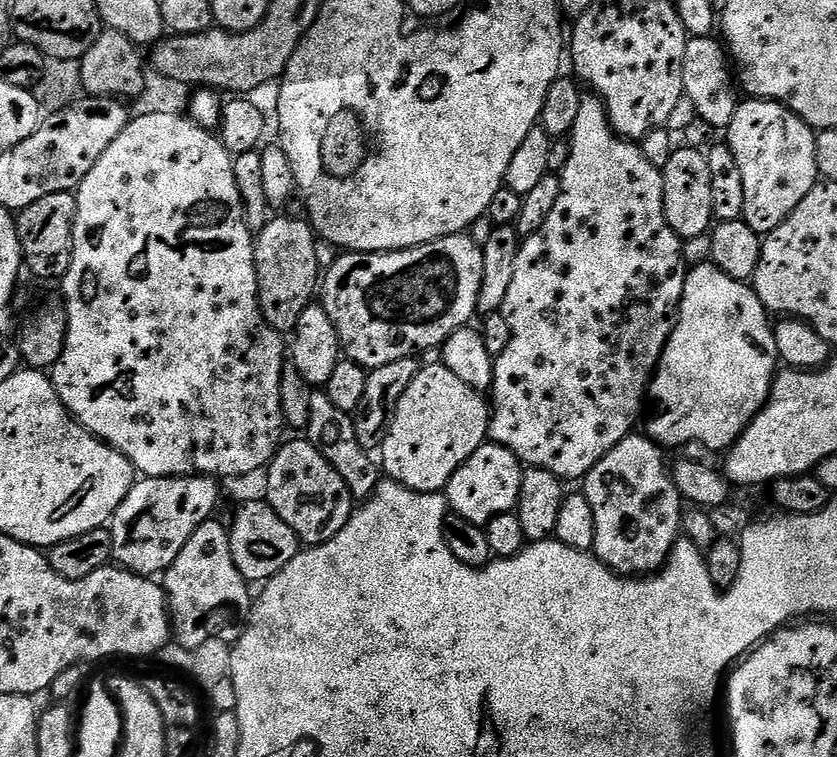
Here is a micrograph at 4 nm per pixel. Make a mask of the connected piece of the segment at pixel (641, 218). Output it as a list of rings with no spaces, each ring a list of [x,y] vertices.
[[[584,94],[580,97],[578,119],[574,121],[568,140],[570,158],[566,166],[558,173],[560,193],[550,218],[521,243],[520,253],[514,262],[514,279],[510,281],[510,291],[502,309],[506,323],[510,325],[510,342],[502,354],[495,357],[494,382],[490,393],[490,419],[488,434],[493,444],[506,446],[513,452],[521,465],[529,468],[550,470],[550,474],[560,477],[565,482],[583,481],[591,468],[598,463],[618,442],[633,435],[636,419],[640,416],[640,407],[645,407],[646,397],[652,382],[660,355],[664,353],[666,342],[672,336],[680,314],[680,299],[684,289],[686,265],[681,252],[682,241],[676,231],[666,222],[664,213],[664,173],[661,169],[650,166],[633,141],[616,135],[608,123],[608,112],[600,97],[595,94]]]

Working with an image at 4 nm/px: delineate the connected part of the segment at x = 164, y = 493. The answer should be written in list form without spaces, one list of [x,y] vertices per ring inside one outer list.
[[[193,474],[190,476],[154,476],[151,478],[140,478],[133,483],[132,489],[122,498],[120,505],[116,508],[116,512],[110,521],[110,531],[112,533],[112,560],[121,568],[127,568],[130,572],[137,572],[139,576],[155,577],[162,574],[174,562],[174,558],[178,558],[178,550],[182,550],[182,546],[186,546],[186,542],[190,538],[190,534],[194,534],[194,530],[198,530],[200,524],[205,524],[213,515],[212,512],[216,508],[216,499],[220,496],[220,488],[215,479],[211,476],[202,476]]]

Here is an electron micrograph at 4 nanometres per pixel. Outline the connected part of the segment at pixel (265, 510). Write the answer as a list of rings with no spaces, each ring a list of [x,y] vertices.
[[[267,499],[248,500],[236,508],[232,516],[232,524],[228,528],[230,538],[230,554],[234,558],[234,566],[249,582],[267,582],[285,568],[302,550],[302,542],[282,518],[268,505]]]

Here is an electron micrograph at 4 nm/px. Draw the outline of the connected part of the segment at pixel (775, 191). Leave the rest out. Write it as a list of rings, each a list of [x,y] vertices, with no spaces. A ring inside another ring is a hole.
[[[744,98],[739,101],[734,110],[733,120],[726,127],[726,143],[734,154],[734,162],[738,162],[738,170],[742,170],[742,190],[746,190],[746,206],[742,219],[748,223],[750,230],[758,234],[767,234],[786,218],[814,190],[814,186],[821,179],[816,161],[817,133],[805,120],[795,116],[789,108],[773,100],[759,98]]]

